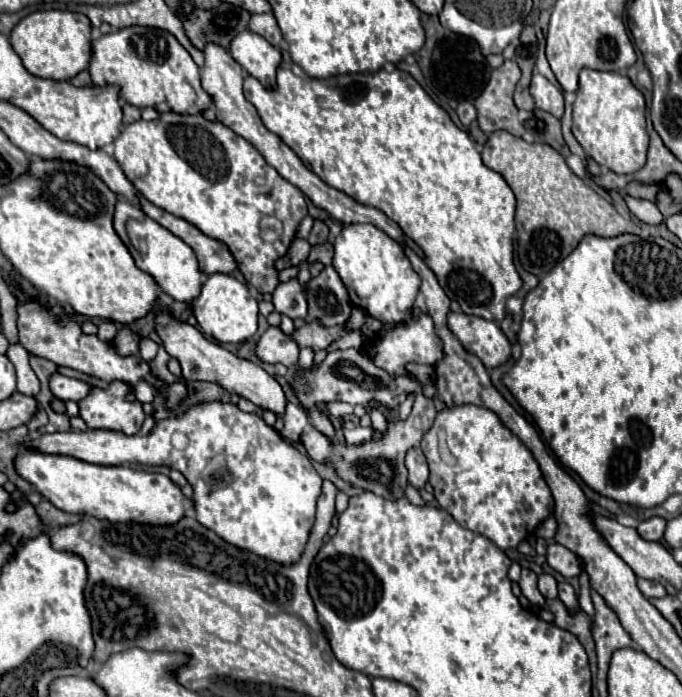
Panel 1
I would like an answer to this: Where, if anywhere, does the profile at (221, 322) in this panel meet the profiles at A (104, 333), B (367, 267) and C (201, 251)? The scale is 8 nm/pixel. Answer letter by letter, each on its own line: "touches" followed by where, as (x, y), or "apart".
A: apart
B: apart
C: touches (218, 272)

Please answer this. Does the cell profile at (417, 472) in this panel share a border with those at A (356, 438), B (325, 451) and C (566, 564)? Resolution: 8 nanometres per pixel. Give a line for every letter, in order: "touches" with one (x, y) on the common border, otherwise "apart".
A: apart
B: touches (404, 461)
C: apart

